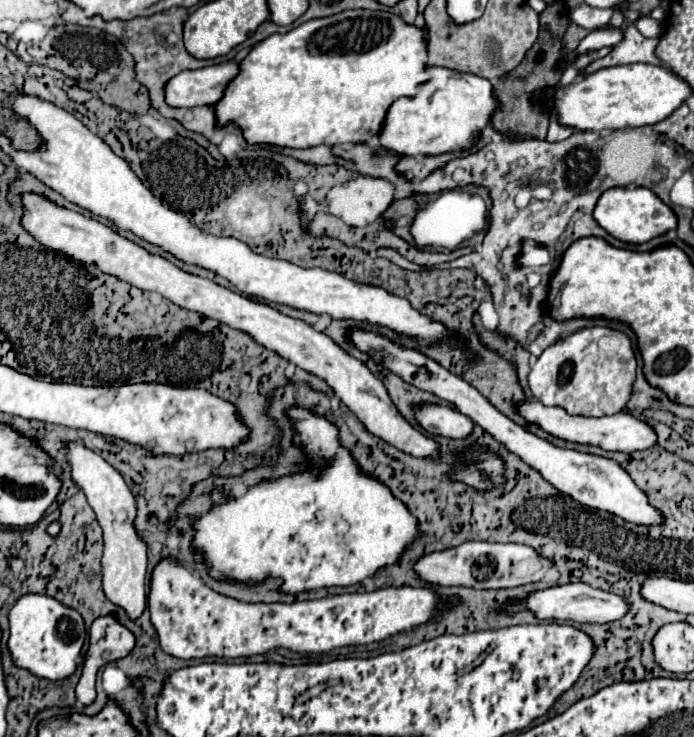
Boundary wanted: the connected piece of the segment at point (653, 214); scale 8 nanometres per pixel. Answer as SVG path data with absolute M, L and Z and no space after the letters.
M624 186L624 188L606 190L596 202L594 220L616 240L628 242L628 244L644 244L676 228L674 212L652 190L640 188L640 186Z

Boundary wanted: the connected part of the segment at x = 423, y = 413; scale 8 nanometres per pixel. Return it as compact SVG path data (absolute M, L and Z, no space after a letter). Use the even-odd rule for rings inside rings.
M418 404L414 406L416 422L432 436L466 438L474 426L468 416L440 404Z

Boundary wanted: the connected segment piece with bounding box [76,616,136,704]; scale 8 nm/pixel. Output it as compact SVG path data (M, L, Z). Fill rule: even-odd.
M100 616L92 622L88 652L84 656L84 670L76 686L76 698L82 704L90 704L96 698L96 672L110 660L128 656L134 648L134 642L134 634L114 616Z

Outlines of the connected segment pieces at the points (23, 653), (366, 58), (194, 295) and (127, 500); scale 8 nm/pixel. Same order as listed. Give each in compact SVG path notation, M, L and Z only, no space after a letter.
M24 594L10 610L8 648L16 666L48 680L62 680L74 674L80 650L86 640L82 616L46 594Z
M344 10L336 16L328 18L316 18L300 24L298 28L286 32L286 34L272 34L266 40L258 42L246 58L238 64L238 74L228 82L224 88L224 96L214 104L214 116L216 116L216 128L224 128L228 124L234 124L242 130L244 138L248 144L272 144L280 148L312 148L312 146L334 146L334 144L344 144L344 142L364 142L370 136L376 136L380 132L380 124L384 122L384 114L392 100L402 92L402 88L410 84L418 84L426 80L426 32L418 30L416 26L408 26L398 14L392 12L372 12L372 10Z
M36 192L22 194L22 210L24 210L22 220L20 220L22 228L34 240L38 240L42 246L46 246L54 252L62 252L64 256L68 256L70 260L74 260L78 264L94 264L104 274L116 276L136 288L148 290L148 292L152 292L152 290L160 292L164 298L172 300L174 304L178 304L182 308L196 310L196 312L216 318L236 330L248 332L256 342L264 344L268 350L278 352L282 358L296 364L298 368L326 380L328 386L334 390L334 394L358 416L358 420L374 436L386 440L388 444L392 444L412 456L436 454L438 444L434 440L426 438L424 434L420 434L414 426L410 426L402 418L402 414L392 404L382 380L376 378L364 362L346 354L332 338L314 330L306 322L290 318L260 300L254 300L240 292L222 288L222 286L214 284L212 280L188 274L188 272L180 270L176 264L168 262L166 258L150 254L136 242L120 236L116 230L102 224L100 220L84 216L74 210L68 210L64 206L58 206L56 202L52 202L50 198L46 198L42 194L36 194Z
M70 444L68 460L72 464L72 480L78 488L84 490L88 504L94 508L96 518L104 530L104 556L102 556L102 576L104 576L104 594L110 602L124 608L134 620L146 608L144 578L148 568L148 546L136 534L136 498L124 482L122 474L114 470L106 460L96 452L88 450L82 444Z

